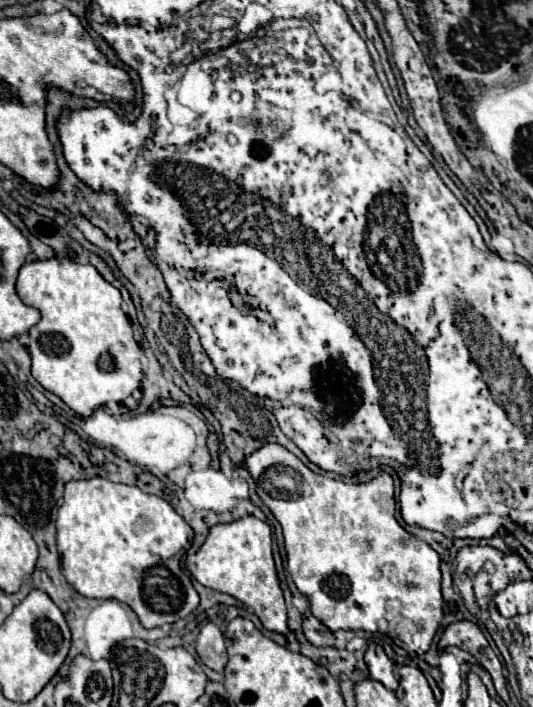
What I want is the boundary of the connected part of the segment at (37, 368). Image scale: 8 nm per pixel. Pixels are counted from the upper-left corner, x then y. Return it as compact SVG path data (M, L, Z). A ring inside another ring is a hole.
M49 258L25 262L19 270L17 278L17 294L19 298L35 306L41 312L41 320L37 326L29 330L29 354L33 358L31 374L33 378L49 392L59 396L73 412L81 416L91 416L97 406L105 402L121 402L123 398L131 396L133 390L141 389L141 382L145 378L145 368L151 360L158 362L145 334L142 343L134 338L133 322L122 309L123 298L121 292L111 286L95 266L91 264L77 264L70 258Z

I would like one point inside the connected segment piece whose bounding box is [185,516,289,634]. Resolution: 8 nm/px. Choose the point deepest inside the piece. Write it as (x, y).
(237, 558)

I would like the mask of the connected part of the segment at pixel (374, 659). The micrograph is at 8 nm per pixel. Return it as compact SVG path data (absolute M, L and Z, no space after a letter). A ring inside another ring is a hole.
M371 644L367 648L365 664L367 664L369 674L371 674L373 680L379 680L389 690L397 690L399 684L397 684L397 680L393 676L393 662L379 644Z

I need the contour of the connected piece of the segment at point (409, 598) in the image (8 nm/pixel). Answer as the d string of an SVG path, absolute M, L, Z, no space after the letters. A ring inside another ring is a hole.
M267 442L247 454L243 464L257 484L257 496L283 526L287 568L297 590L307 596L313 616L329 630L381 632L407 652L427 652L443 620L441 558L429 544L411 536L395 520L393 478L381 472L369 482L349 486L341 480L315 474L295 454L275 442Z

